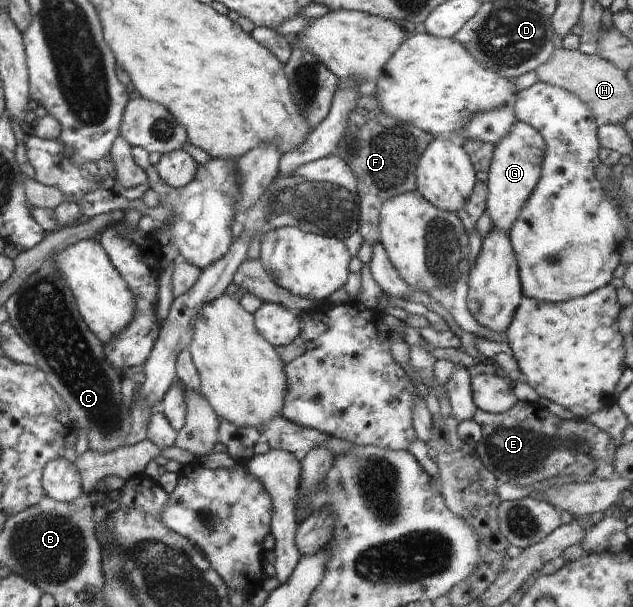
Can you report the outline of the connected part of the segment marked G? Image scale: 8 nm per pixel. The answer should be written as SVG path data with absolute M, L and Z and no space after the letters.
M517 121L513 130L494 146L494 153L489 167L489 178L487 181L487 204L485 209L491 216L492 226L501 232L509 232L513 222L517 220L521 208L525 206L527 198L541 176L541 164L545 152L545 140L536 128L530 124Z

